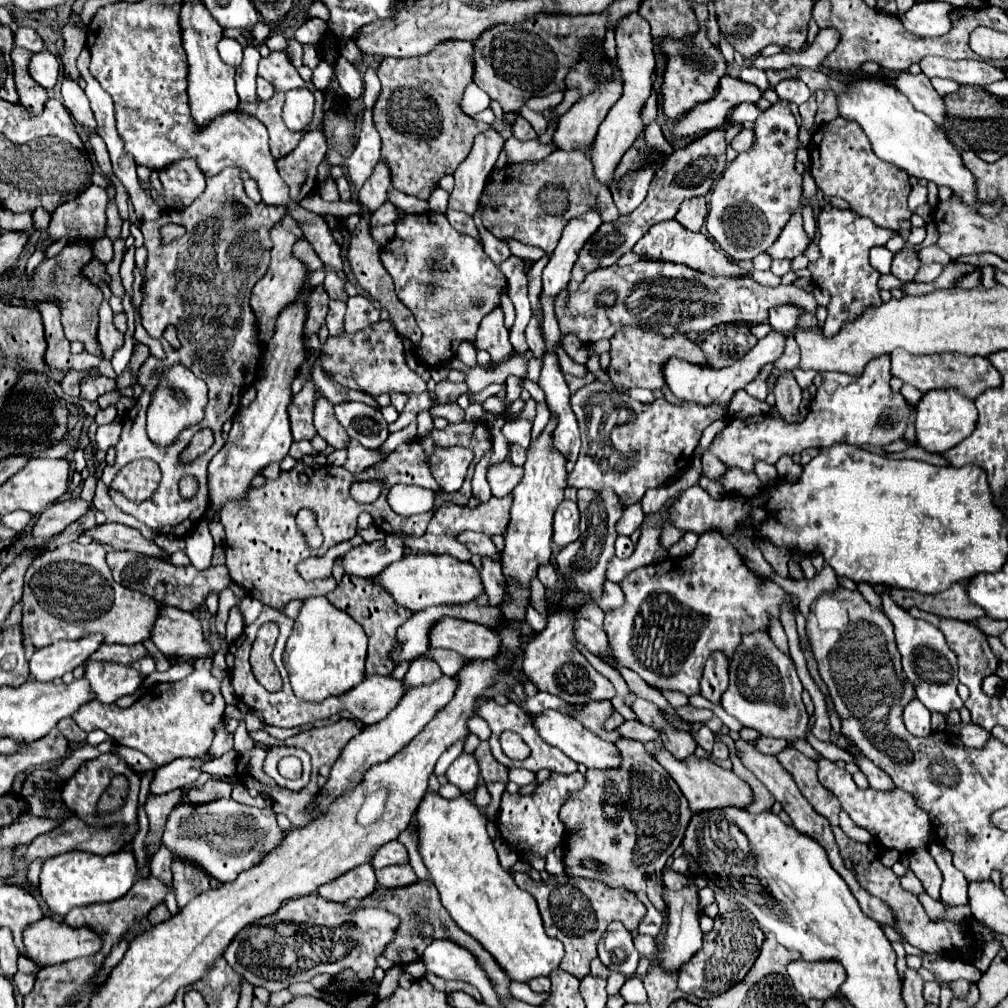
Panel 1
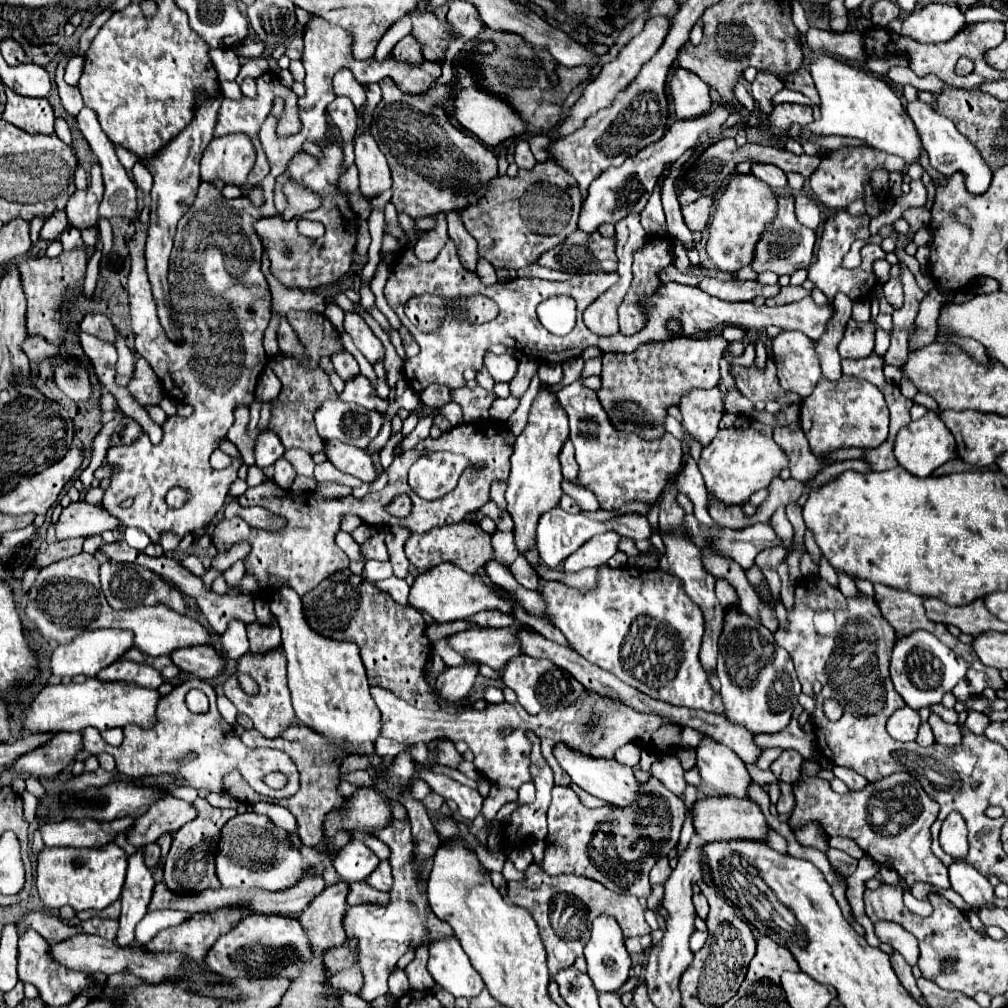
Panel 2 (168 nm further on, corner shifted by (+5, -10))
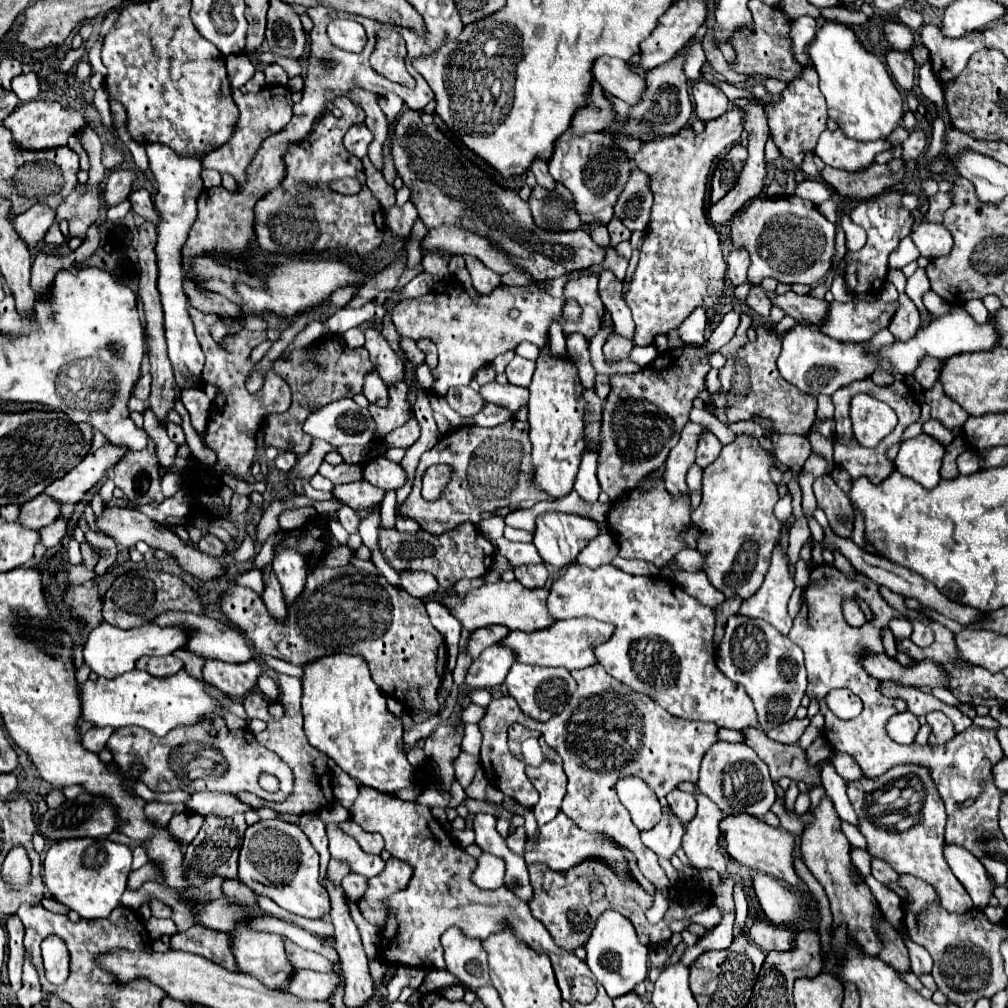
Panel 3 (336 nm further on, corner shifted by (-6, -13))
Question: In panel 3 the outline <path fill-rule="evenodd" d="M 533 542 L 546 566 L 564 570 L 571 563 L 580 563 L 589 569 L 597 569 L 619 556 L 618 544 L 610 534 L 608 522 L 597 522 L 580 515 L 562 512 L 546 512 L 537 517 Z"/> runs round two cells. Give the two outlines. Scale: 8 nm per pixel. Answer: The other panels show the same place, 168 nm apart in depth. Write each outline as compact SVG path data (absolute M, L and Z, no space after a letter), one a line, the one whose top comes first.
M546 512L537 517L533 542L546 566L564 570L576 562L579 553L585 549L591 539L602 534L610 534L608 522L597 522L580 515L562 512Z
M602 534L591 539L585 549L577 556L576 563L580 563L589 569L597 569L605 564L612 564L612 561L619 556L618 544L612 534Z

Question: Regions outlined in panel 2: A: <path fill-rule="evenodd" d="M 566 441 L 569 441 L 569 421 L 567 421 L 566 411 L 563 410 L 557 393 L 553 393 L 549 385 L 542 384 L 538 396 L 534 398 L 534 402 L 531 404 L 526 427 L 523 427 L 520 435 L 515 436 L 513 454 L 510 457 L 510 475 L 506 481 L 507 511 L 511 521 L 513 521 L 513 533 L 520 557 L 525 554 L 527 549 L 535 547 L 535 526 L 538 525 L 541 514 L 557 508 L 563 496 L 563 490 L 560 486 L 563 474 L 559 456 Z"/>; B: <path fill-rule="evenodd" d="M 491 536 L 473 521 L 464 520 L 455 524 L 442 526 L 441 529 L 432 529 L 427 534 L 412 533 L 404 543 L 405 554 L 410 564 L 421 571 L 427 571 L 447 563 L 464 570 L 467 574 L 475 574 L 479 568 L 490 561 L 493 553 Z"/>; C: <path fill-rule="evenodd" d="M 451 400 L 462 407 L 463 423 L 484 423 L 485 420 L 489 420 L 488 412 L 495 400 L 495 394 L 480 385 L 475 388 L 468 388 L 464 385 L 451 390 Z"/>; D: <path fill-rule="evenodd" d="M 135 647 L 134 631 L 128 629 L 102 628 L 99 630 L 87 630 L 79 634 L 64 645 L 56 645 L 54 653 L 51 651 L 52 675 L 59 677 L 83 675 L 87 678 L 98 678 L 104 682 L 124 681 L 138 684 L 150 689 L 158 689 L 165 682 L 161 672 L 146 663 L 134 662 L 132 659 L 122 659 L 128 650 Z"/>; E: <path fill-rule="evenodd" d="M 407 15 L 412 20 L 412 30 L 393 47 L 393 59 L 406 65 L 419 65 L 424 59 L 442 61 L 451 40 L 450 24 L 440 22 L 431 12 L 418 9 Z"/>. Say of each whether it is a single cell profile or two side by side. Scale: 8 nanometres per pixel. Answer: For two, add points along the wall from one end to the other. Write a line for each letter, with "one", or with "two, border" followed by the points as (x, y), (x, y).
A: one
B: one
C: one
D: two, border (121, 659), (118, 658), (110, 663), (95, 677)
E: two, border (410, 34), (417, 42), (424, 58)

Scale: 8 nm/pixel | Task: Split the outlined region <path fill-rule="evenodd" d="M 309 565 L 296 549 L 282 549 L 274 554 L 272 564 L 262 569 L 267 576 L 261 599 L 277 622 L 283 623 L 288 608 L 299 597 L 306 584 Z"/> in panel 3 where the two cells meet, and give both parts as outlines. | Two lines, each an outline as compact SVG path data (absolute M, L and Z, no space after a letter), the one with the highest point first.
M294 548L274 554L272 569L281 584L286 607L290 608L304 589L308 568L309 565Z
M272 564L266 565L262 569L262 574L267 576L264 591L261 594L261 599L264 599L265 608L272 617L276 618L277 622L283 623L286 618L288 607L285 606L285 601L281 589L281 584L274 574Z

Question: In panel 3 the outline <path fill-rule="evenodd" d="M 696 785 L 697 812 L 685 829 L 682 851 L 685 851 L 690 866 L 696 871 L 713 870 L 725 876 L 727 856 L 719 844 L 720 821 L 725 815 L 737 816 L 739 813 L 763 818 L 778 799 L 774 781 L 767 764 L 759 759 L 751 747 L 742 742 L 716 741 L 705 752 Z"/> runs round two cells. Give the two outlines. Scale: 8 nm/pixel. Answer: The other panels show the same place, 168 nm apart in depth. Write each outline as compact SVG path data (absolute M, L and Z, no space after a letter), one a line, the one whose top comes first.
M716 741L705 752L696 785L698 793L718 805L718 809L726 816L748 813L750 816L763 818L778 799L767 764L759 759L751 747L742 742Z
M697 793L696 799L697 812L685 829L682 851L696 871L713 870L725 876L727 856L719 844L719 824L725 815L705 795Z

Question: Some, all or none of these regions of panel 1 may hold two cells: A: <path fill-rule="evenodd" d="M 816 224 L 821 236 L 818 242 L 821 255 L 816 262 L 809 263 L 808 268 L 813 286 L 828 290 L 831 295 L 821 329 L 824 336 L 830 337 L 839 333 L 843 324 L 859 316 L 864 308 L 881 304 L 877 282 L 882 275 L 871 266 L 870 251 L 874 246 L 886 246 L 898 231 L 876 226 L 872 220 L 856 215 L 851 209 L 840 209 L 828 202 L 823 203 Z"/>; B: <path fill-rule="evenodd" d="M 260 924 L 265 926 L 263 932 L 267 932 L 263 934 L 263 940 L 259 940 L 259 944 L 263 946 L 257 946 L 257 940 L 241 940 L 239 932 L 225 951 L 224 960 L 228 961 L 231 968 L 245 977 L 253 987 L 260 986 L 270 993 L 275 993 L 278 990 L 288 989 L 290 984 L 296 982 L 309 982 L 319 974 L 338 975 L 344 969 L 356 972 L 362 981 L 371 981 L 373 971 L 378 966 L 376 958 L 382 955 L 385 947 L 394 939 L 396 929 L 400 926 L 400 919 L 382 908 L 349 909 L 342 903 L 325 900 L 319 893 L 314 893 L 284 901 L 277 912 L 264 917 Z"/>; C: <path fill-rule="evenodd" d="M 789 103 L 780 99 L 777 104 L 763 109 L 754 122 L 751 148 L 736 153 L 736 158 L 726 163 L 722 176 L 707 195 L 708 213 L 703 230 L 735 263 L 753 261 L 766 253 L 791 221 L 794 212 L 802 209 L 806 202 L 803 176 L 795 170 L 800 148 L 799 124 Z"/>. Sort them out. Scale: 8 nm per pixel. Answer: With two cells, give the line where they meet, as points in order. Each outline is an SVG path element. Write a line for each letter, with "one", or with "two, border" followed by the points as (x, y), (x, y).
A: one
B: one
C: one

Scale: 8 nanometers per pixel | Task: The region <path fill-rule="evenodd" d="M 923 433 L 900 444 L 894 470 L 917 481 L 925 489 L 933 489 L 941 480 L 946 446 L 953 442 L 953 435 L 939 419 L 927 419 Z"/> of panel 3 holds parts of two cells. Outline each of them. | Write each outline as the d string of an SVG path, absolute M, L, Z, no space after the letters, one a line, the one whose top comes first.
M927 419L922 425L924 433L931 435L931 437L943 443L943 445L948 446L953 442L953 435L950 429L947 429L939 419Z
M923 432L900 444L894 470L917 481L925 489L933 489L941 480L945 452L946 445Z

